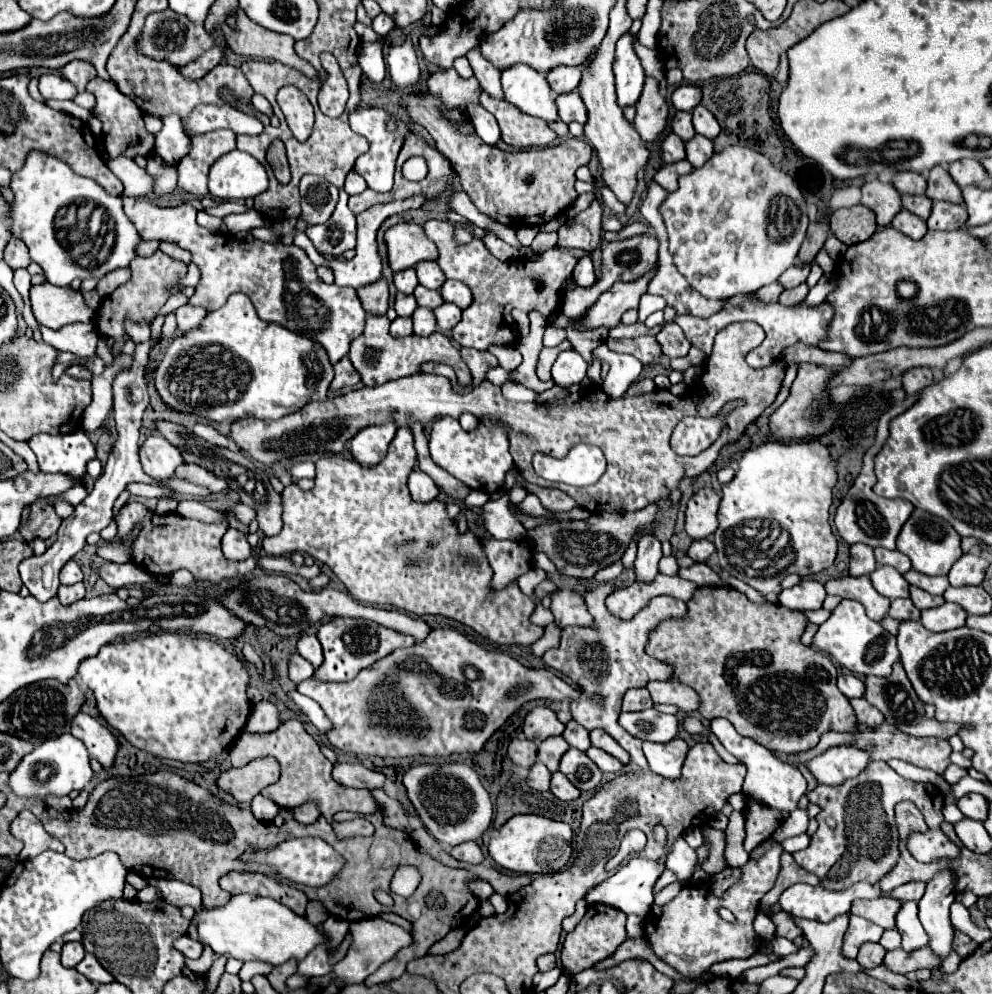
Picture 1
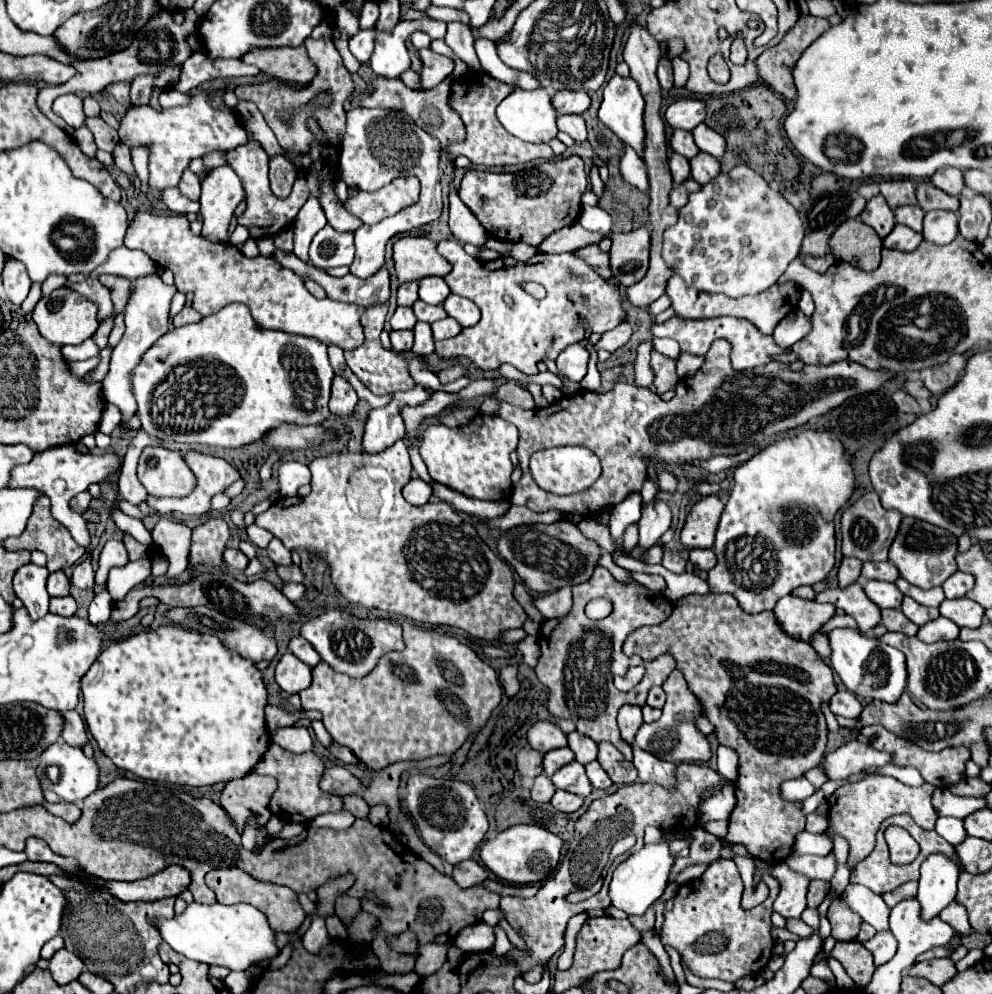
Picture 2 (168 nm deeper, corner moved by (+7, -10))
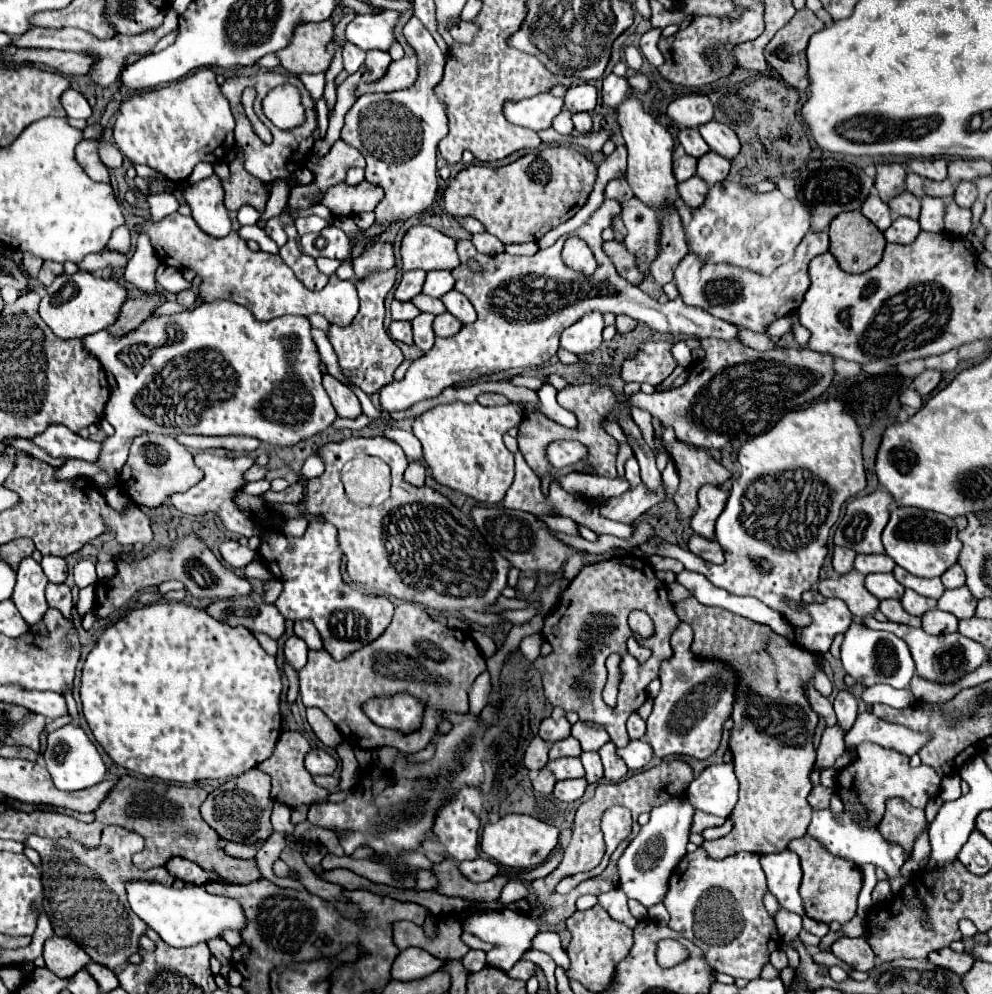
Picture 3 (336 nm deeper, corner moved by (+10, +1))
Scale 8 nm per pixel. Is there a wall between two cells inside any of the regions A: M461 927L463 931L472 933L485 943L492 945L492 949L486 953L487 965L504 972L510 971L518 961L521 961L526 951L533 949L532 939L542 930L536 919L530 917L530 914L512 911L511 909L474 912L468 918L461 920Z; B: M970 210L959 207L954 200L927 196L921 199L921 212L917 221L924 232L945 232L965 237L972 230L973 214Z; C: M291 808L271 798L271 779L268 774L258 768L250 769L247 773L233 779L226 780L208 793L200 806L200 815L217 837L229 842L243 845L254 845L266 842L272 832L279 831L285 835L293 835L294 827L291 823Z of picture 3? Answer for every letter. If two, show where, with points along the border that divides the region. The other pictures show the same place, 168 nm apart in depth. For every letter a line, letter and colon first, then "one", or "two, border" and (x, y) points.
A: one
B: two, border (946, 201), (943, 216), (943, 231)
C: two, border (273, 802), (270, 823), (274, 830)

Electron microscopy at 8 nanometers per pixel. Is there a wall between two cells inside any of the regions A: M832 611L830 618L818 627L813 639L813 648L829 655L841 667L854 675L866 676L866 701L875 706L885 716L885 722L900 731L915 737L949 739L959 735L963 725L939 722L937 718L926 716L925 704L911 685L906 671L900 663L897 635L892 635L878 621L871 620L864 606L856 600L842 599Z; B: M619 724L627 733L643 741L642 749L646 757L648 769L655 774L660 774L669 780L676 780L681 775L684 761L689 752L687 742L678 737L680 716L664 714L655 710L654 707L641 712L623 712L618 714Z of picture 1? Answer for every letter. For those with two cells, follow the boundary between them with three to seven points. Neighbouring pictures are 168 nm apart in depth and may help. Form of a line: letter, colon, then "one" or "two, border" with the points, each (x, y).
A: two, border (899, 661), (893, 665), (885, 677), (876, 675), (868, 675), (866, 677)
B: two, border (677, 737), (666, 742), (643, 741)

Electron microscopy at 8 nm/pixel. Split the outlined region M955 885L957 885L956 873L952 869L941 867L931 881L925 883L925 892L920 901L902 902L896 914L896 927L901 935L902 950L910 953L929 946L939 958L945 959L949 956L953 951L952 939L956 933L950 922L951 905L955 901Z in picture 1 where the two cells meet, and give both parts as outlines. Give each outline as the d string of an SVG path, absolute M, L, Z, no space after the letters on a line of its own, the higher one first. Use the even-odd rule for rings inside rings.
M941 867L931 881L925 883L925 892L917 902L919 919L929 935L929 948L945 959L953 951L953 928L950 922L951 905L955 901L957 876L952 869Z
M916 901L902 902L896 914L896 927L901 935L901 948L905 952L929 946L929 935L920 922Z

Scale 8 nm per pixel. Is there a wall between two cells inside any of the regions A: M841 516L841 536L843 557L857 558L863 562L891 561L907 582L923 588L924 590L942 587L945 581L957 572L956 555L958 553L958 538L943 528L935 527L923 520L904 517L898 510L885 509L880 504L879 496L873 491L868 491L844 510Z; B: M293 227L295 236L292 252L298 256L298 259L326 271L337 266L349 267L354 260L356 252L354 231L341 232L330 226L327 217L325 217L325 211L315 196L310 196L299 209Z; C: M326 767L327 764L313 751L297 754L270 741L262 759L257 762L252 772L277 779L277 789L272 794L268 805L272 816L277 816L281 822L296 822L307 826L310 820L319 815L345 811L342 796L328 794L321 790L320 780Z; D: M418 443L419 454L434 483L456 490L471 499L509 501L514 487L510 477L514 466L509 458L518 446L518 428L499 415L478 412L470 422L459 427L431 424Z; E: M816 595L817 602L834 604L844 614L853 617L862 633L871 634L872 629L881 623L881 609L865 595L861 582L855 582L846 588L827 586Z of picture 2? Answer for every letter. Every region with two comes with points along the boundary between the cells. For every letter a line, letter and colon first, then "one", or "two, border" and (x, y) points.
A: two, border (903, 516), (898, 530), (888, 547), (888, 560)
B: two, border (327, 222), (309, 244), (308, 259), (310, 262)
C: one
D: one
E: one

